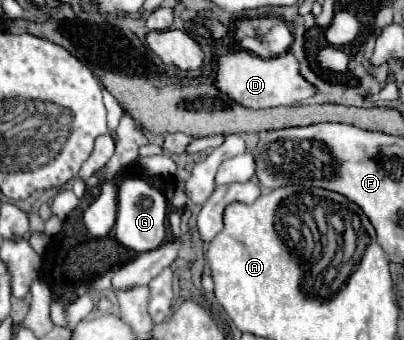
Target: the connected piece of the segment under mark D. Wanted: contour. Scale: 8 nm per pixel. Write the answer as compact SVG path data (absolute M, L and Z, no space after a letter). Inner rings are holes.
M229 51L217 59L217 81L215 85L227 93L235 103L243 107L279 107L279 105L295 105L305 101L317 93L317 87L311 85L299 71L297 57L287 51L283 55L263 59L257 55L249 55L247 51Z

